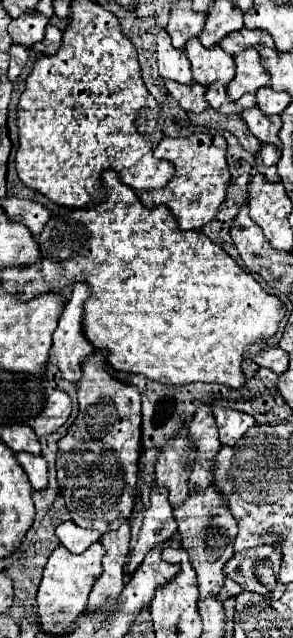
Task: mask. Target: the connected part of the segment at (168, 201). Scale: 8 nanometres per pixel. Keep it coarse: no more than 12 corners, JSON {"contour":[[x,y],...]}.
{"contour":[[219,134],[163,138],[155,158],[175,164],[147,206],[165,204],[181,230],[199,230],[231,180]]}

